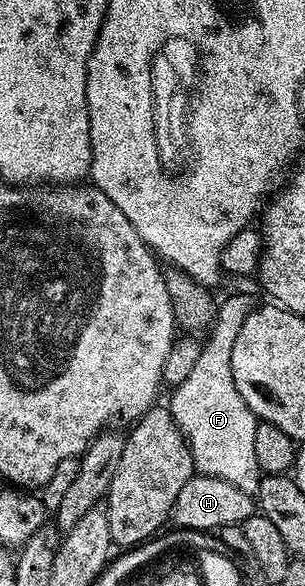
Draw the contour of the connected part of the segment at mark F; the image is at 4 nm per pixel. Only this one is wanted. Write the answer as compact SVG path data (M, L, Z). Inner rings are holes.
M248 292L234 294L219 303L217 318L203 341L199 361L188 378L171 391L172 398L168 401L170 413L189 443L195 471L222 478L250 495L257 493L262 477L255 450L258 419L236 388L231 358L233 343L245 319L259 304L260 300Z

